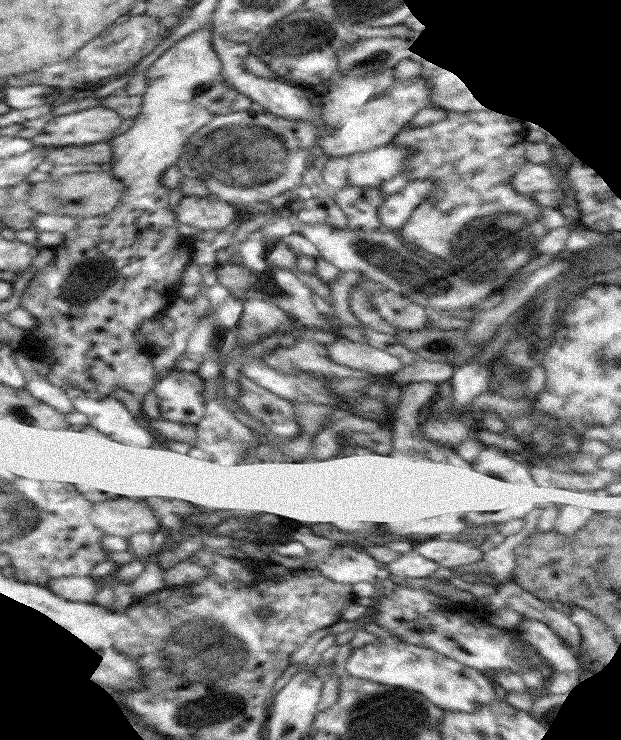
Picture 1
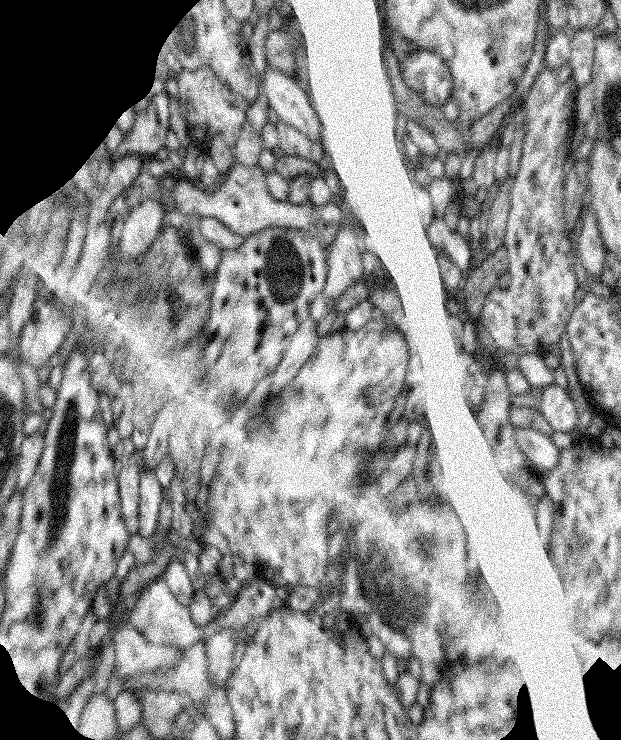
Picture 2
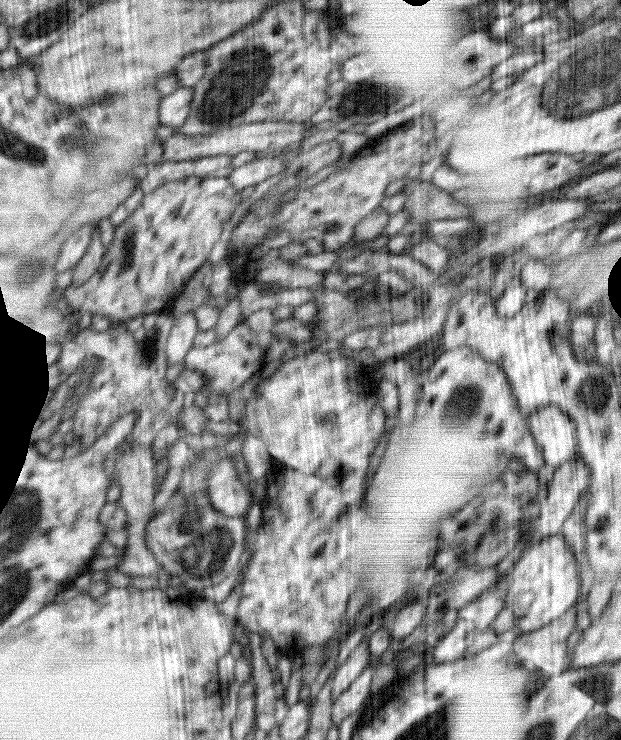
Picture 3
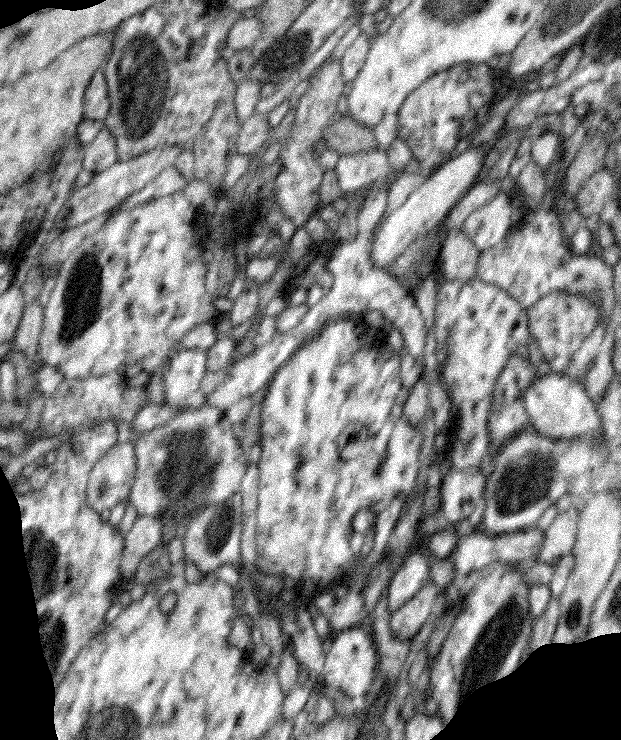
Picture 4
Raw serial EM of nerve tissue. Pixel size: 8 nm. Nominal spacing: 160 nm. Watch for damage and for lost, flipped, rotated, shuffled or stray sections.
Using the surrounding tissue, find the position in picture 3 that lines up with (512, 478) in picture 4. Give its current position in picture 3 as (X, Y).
(447, 579)

